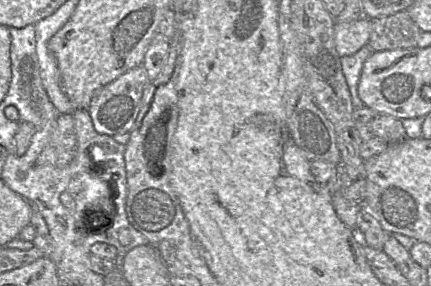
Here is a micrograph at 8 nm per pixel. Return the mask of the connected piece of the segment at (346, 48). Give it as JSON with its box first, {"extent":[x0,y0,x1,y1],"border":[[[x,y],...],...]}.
{"extent":[334,17,371,56],"border":[[[367,17],[352,22],[335,22],[334,39],[339,56],[355,54],[367,45],[371,32],[371,19]]]}

